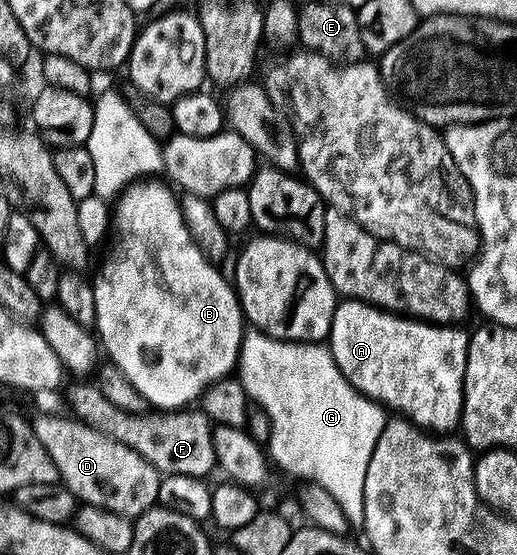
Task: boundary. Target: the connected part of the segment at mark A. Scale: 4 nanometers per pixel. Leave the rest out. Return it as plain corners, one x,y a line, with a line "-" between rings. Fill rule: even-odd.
358,299
338,302
327,346
335,365
356,390
430,433
458,430
465,400
468,330
406,317

